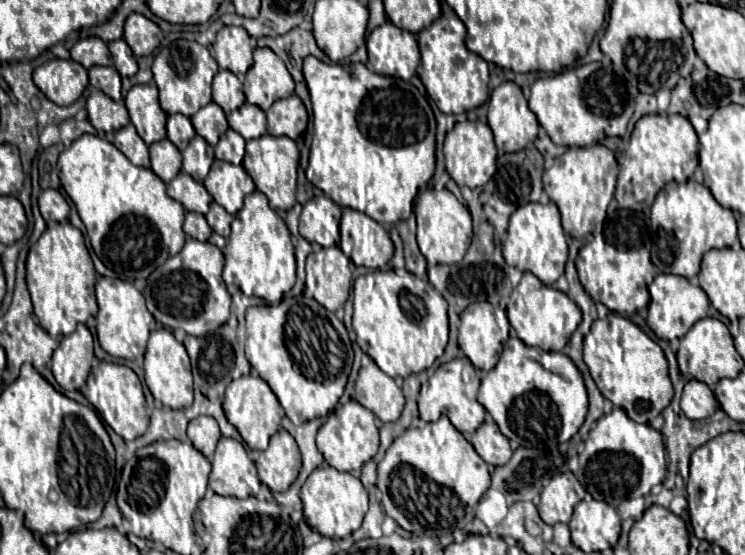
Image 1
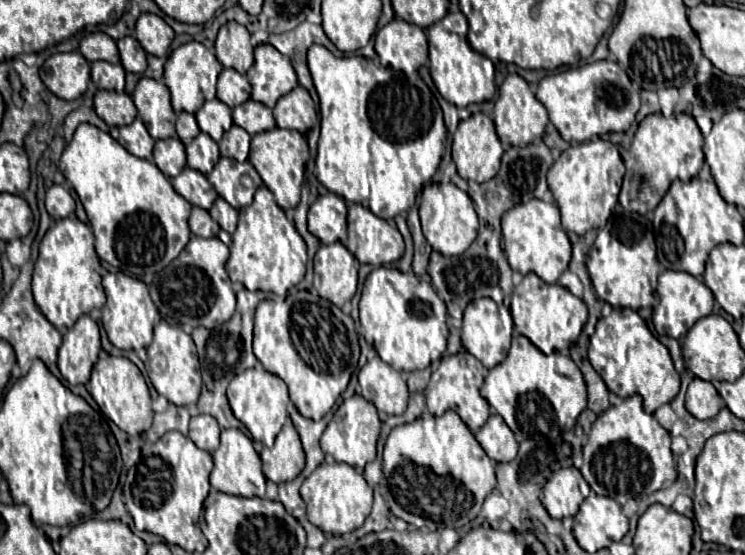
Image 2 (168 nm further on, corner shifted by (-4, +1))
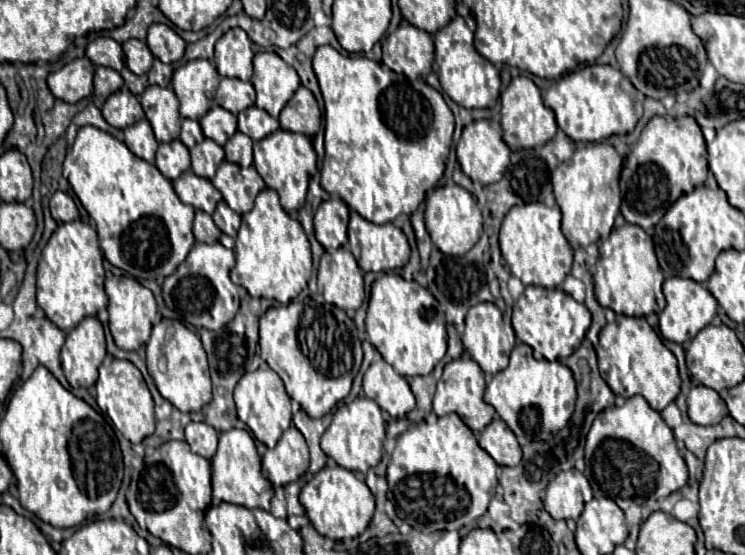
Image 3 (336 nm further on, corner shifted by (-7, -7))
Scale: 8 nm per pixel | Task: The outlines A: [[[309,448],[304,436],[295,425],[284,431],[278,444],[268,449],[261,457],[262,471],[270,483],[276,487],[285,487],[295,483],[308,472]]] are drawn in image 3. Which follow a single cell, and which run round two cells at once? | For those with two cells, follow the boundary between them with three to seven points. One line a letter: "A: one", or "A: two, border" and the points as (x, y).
A: one

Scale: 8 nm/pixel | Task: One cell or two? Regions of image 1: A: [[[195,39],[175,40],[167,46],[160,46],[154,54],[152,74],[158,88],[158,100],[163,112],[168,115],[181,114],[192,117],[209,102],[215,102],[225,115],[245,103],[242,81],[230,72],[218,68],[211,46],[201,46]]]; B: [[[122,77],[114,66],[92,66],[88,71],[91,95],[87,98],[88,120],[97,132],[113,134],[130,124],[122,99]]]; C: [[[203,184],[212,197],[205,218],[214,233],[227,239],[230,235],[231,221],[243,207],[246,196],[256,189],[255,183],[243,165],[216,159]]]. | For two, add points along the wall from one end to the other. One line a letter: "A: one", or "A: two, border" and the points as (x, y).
A: two, border (220, 69), (212, 78), (212, 101)
B: two, border (91, 89), (95, 88), (103, 91), (111, 99), (122, 102)
C: two, border (212, 201), (216, 201), (233, 215)

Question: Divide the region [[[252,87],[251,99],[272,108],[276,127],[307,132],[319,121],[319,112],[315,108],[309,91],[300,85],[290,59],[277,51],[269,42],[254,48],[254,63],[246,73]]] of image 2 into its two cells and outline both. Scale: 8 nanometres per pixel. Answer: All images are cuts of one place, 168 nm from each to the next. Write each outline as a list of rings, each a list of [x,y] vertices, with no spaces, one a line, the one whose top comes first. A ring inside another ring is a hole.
[[[269,42],[254,48],[254,63],[246,77],[252,87],[251,99],[270,108],[300,85],[290,59]]]
[[[302,85],[285,93],[272,108],[276,127],[307,132],[319,121],[319,112],[315,108],[309,91]]]

